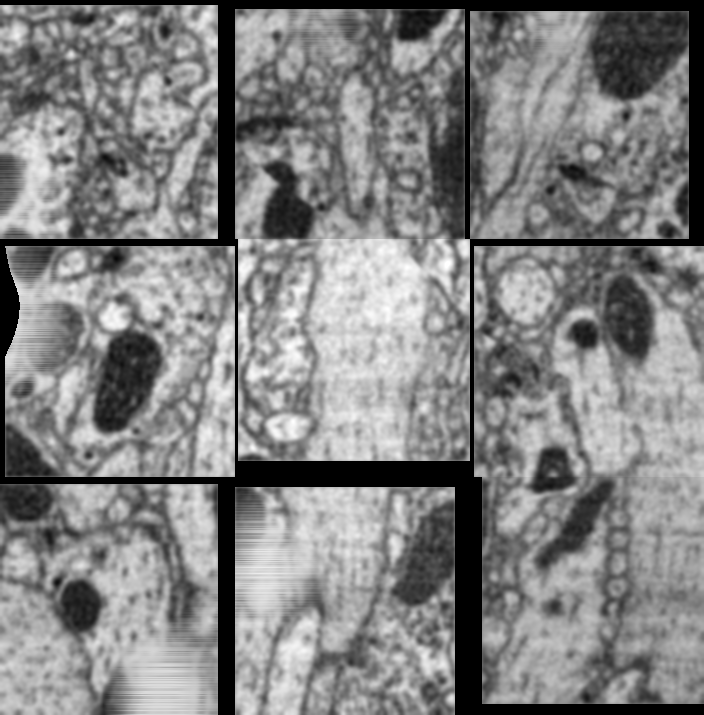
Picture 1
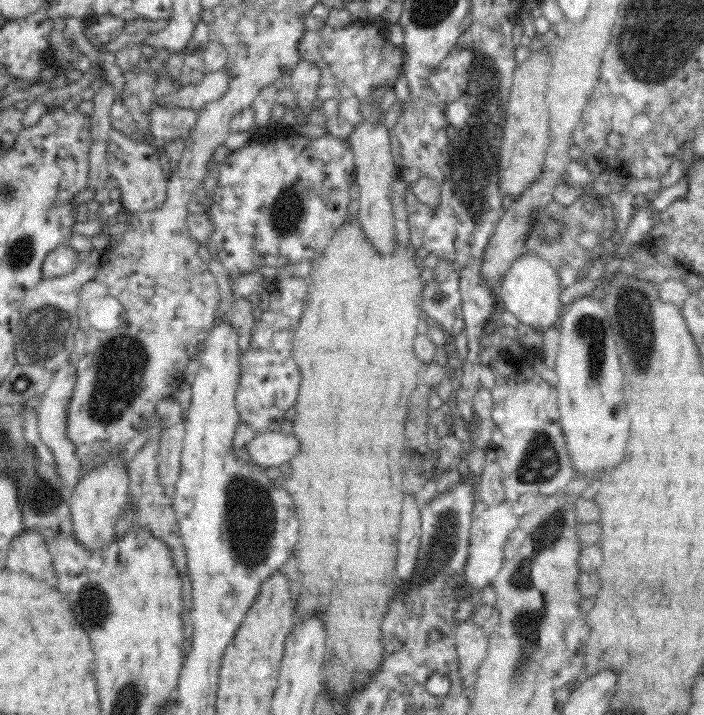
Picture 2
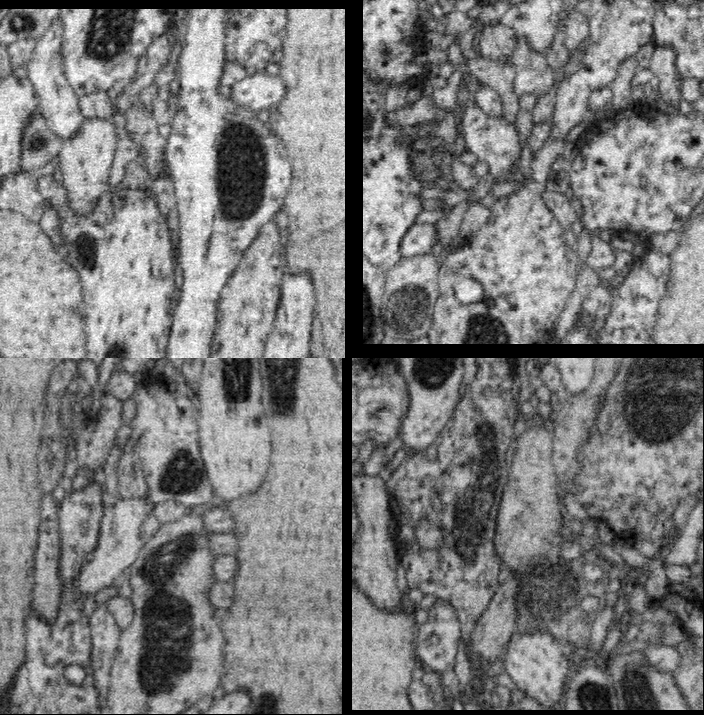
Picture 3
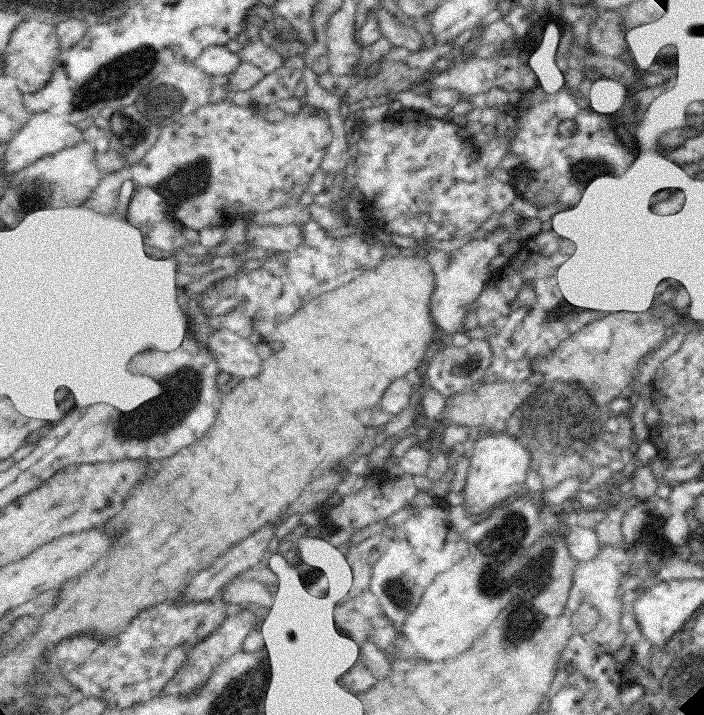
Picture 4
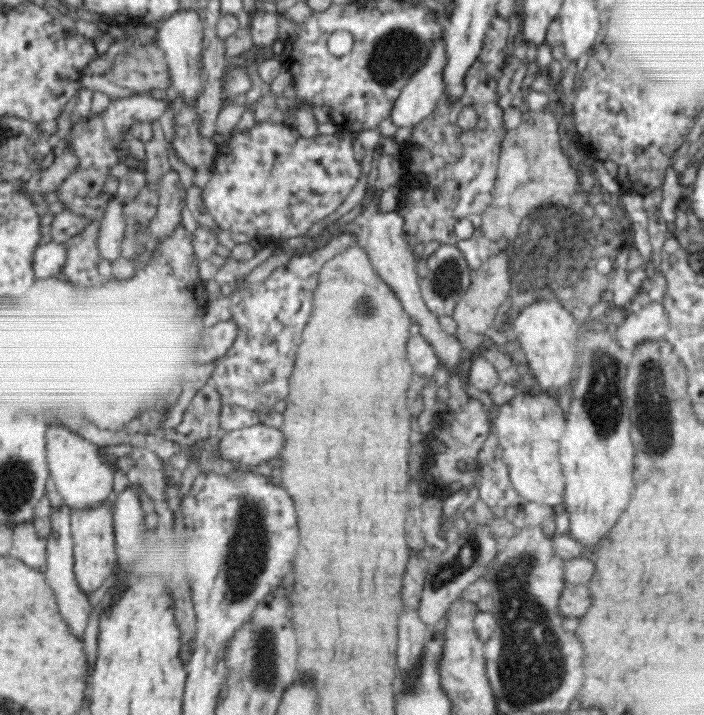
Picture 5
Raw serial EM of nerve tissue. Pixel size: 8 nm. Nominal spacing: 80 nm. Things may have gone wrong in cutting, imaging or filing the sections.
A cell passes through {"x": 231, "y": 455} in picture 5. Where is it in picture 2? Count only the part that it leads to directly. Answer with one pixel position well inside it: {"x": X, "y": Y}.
{"x": 270, "y": 449}

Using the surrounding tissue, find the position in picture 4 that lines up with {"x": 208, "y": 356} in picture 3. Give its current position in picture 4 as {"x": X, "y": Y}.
{"x": 11, "y": 498}

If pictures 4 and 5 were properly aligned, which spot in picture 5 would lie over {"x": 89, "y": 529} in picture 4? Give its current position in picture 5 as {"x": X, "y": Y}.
{"x": 290, "y": 668}

